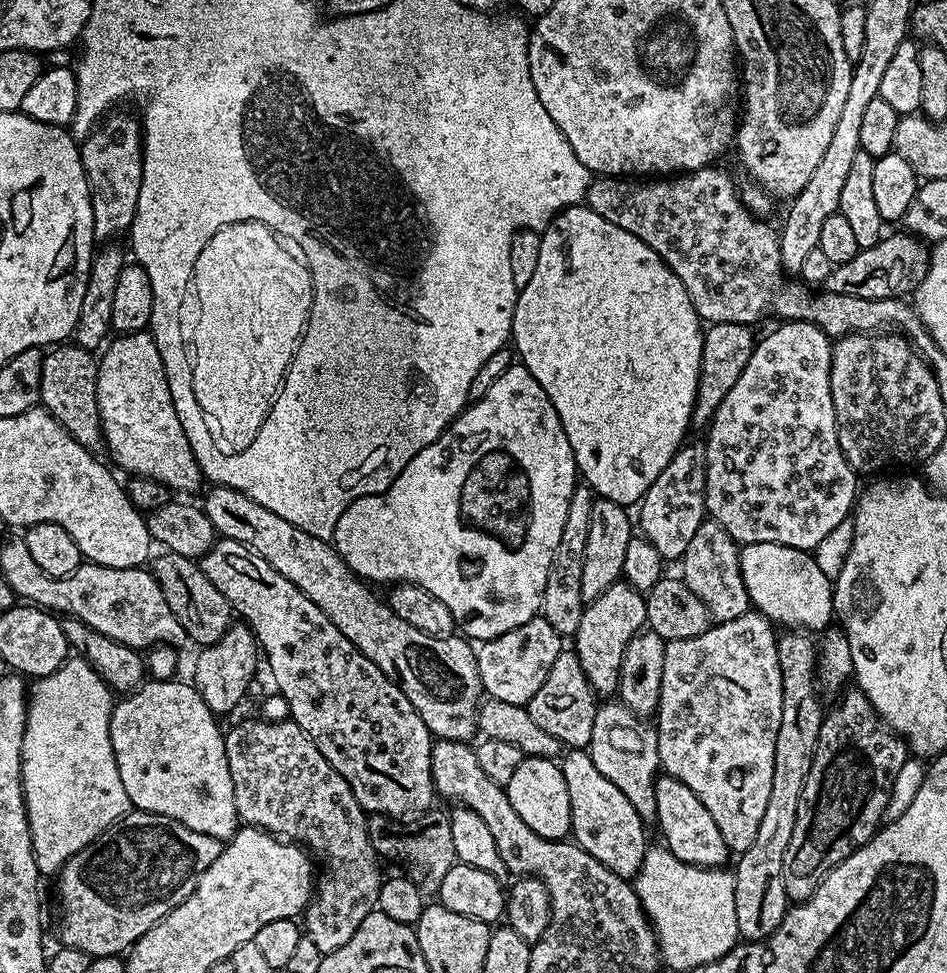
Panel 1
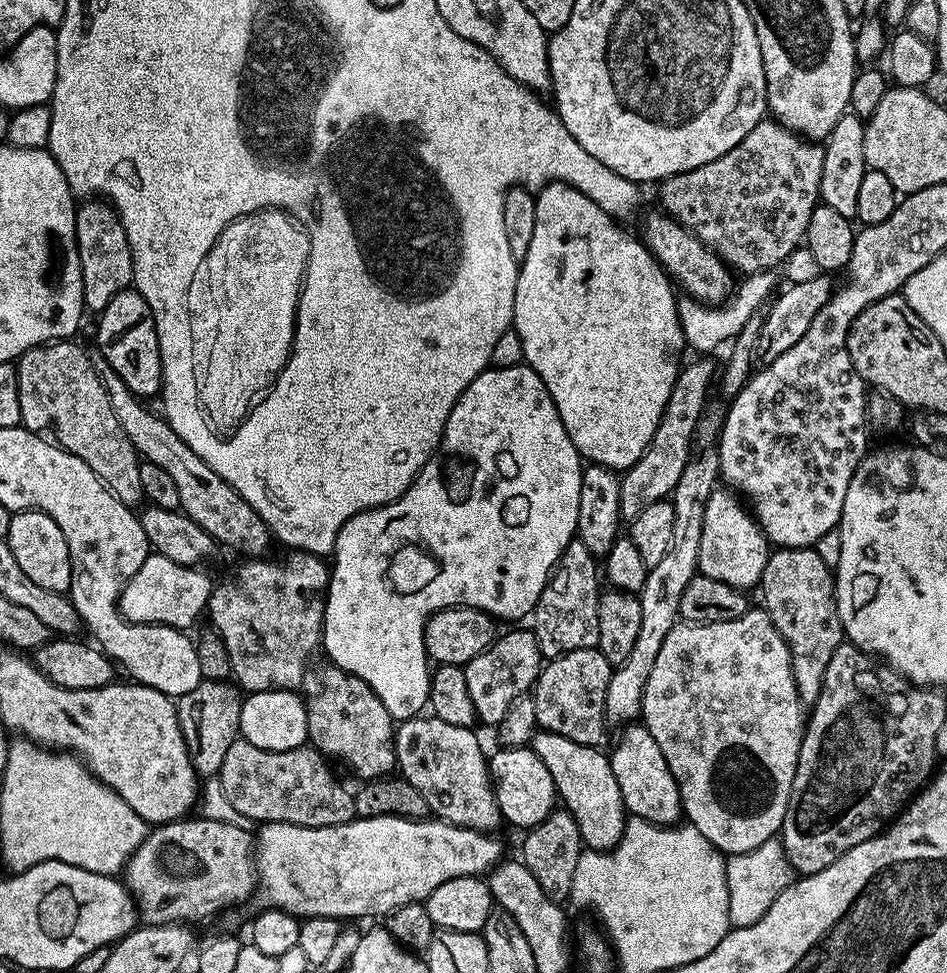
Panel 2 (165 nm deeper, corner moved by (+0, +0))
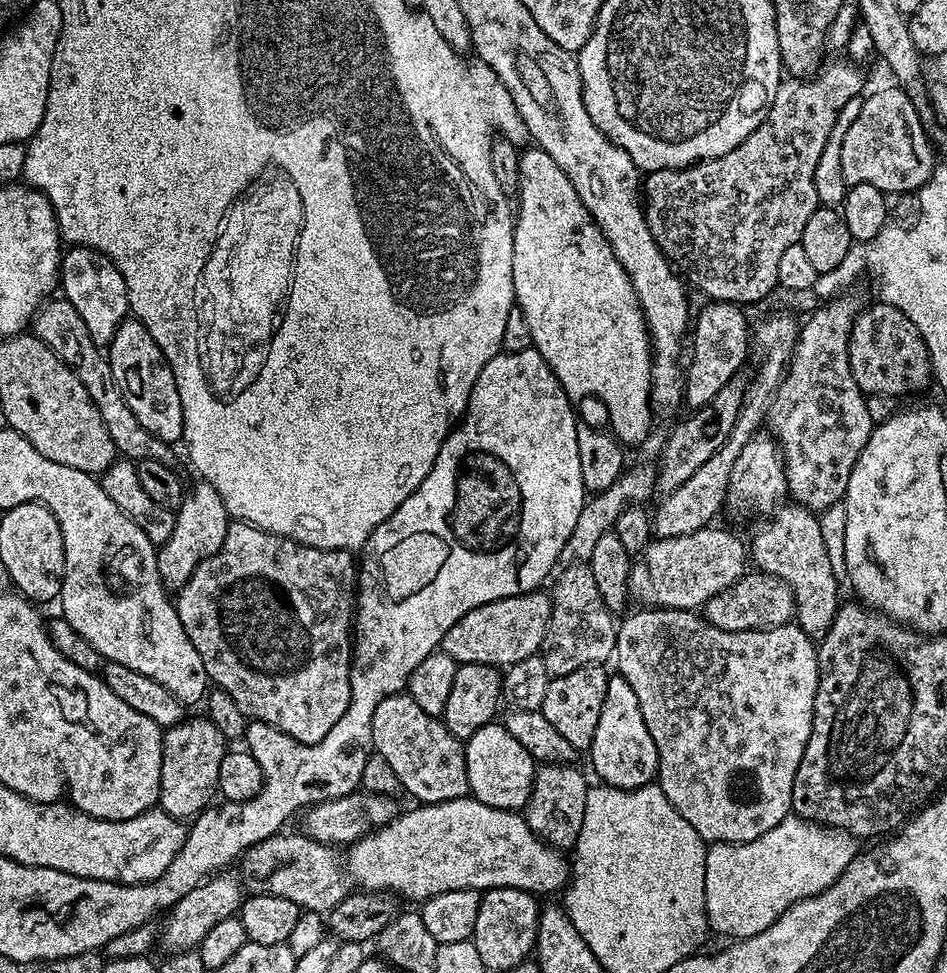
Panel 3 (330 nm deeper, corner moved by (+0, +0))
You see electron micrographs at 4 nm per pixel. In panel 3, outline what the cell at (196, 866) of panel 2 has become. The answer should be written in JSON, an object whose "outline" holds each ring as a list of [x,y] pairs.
{"outline":[[[299,831],[287,832],[266,838],[261,844],[255,844],[248,849],[238,864],[239,879],[249,893],[265,892],[278,898],[290,898],[290,902],[294,902],[303,911],[327,914],[334,910],[334,906],[338,906],[338,902],[342,902],[342,898],[346,898],[350,891],[350,877],[342,863],[341,853],[339,856],[336,853],[339,851],[333,845],[312,840],[307,834],[301,834]]]}

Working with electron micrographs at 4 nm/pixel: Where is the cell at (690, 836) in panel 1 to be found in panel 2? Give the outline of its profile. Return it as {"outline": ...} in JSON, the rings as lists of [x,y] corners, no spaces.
{"outline":[[[633,722],[627,725],[621,732],[624,733],[621,734],[620,741],[613,746],[612,752],[610,751],[610,759],[612,769],[614,770],[614,778],[618,778],[618,790],[622,790],[622,802],[624,803],[625,809],[627,809],[632,816],[649,820],[651,824],[663,824],[665,826],[675,825],[677,821],[684,816],[684,807],[682,806],[682,798],[678,794],[678,782],[674,782],[674,774],[670,774],[670,766],[666,766],[666,758],[662,758],[662,750],[658,750],[658,742],[654,742],[654,738],[650,738],[650,730],[646,730],[643,723],[640,722]]]}

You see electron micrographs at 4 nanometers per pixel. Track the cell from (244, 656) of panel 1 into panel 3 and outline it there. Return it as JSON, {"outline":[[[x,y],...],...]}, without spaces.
{"outline":[[[207,718],[201,720],[185,719],[174,728],[164,732],[162,746],[162,778],[160,779],[160,799],[158,807],[176,820],[191,821],[213,803],[212,795],[218,792],[218,769],[222,767],[222,758],[226,751],[226,739],[214,722]]]}

